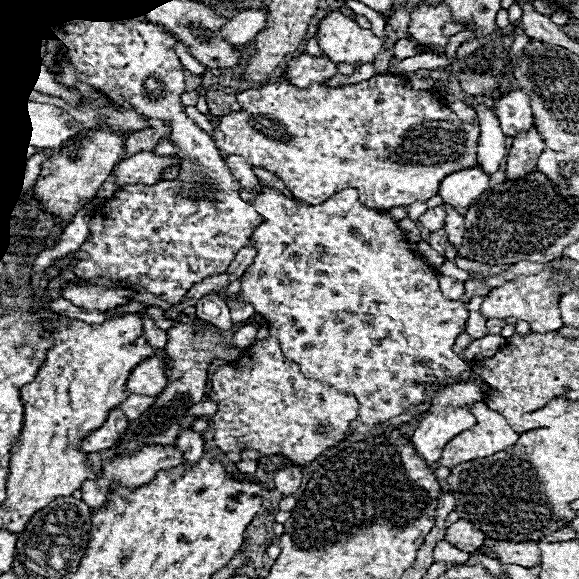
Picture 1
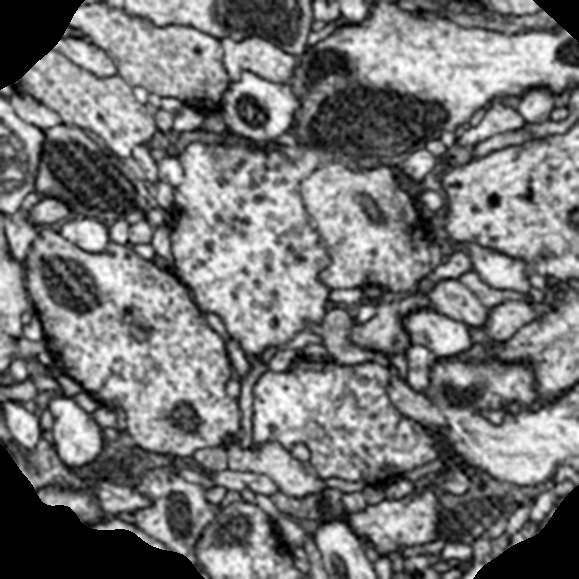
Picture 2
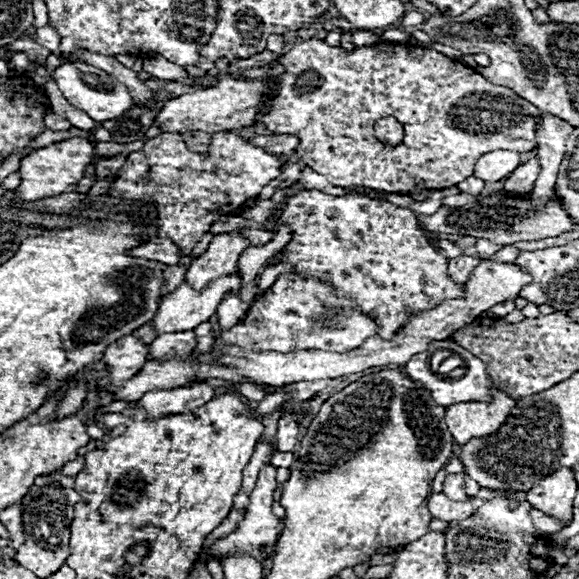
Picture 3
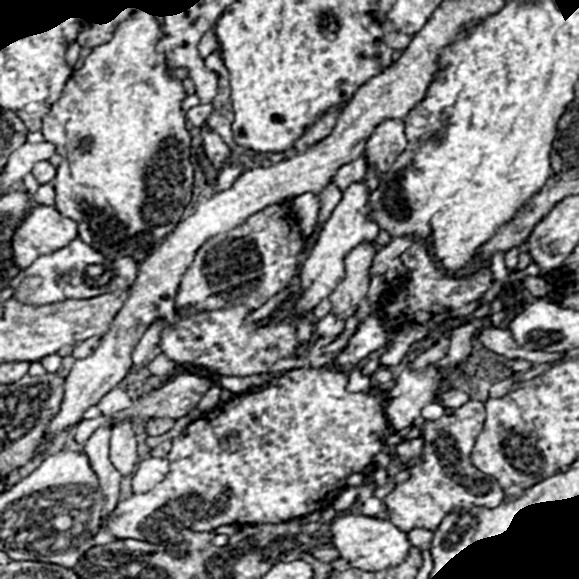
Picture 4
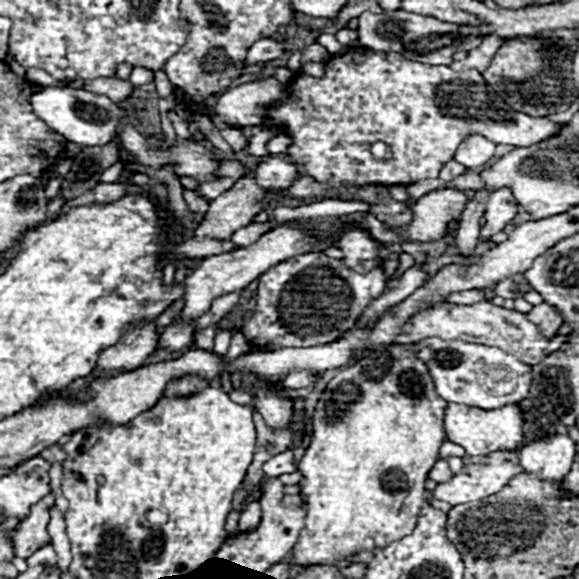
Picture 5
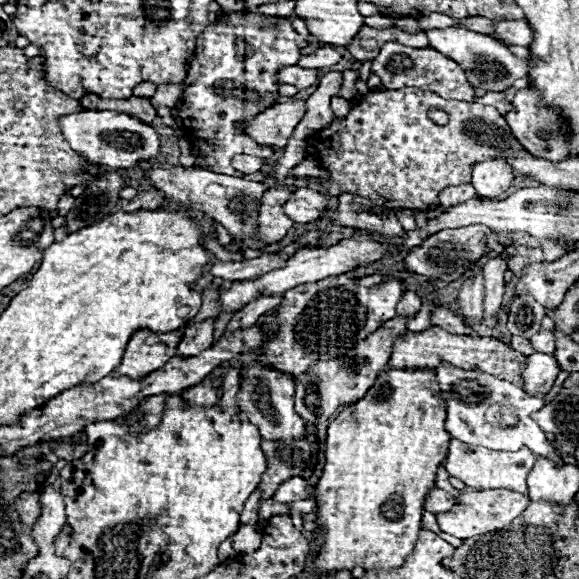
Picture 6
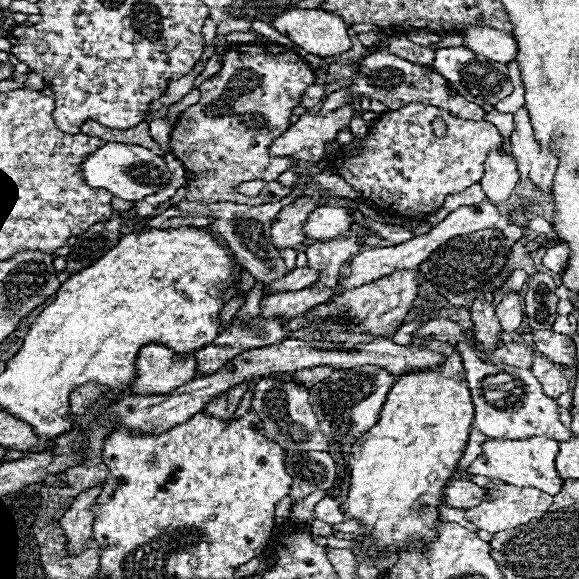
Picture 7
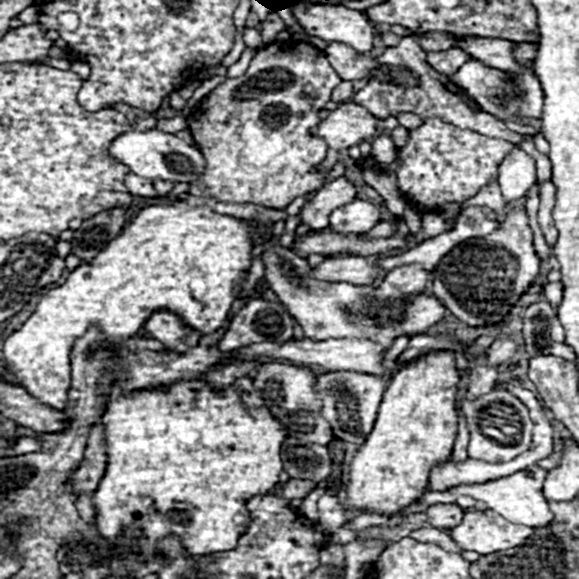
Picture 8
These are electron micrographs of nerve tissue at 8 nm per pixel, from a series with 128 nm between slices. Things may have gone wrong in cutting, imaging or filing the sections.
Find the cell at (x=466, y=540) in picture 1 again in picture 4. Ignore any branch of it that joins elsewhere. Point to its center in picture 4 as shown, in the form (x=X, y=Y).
(x=44, y=173)

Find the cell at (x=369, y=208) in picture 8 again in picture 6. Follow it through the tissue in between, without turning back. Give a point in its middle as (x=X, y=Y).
(x=305, y=206)

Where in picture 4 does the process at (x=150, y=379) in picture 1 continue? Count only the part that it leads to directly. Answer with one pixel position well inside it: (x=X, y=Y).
(x=350, y=223)

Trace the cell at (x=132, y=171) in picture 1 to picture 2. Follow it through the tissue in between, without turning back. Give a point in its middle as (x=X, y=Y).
(x=298, y=478)

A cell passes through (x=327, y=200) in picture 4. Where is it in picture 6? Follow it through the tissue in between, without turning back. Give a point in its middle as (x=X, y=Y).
(x=249, y=317)

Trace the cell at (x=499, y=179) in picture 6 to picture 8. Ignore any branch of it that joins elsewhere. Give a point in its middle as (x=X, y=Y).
(x=518, y=174)

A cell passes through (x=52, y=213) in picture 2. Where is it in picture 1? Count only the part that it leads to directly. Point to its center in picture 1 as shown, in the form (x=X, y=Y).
(x=525, y=151)

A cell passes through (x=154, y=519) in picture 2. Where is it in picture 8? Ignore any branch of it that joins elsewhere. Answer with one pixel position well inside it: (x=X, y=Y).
(x=254, y=131)

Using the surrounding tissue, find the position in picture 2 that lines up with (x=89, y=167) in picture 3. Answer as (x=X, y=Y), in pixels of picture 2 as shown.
(x=393, y=496)

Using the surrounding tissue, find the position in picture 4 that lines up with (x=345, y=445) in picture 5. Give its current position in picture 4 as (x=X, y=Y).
(x=146, y=160)

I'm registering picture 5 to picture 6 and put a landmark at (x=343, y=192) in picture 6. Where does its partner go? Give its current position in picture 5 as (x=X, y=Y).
(x=329, y=162)

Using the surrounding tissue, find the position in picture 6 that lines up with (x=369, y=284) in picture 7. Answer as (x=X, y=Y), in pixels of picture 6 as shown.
(x=360, y=267)

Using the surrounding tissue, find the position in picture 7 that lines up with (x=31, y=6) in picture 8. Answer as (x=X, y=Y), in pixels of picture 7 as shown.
(x=0, y=35)

